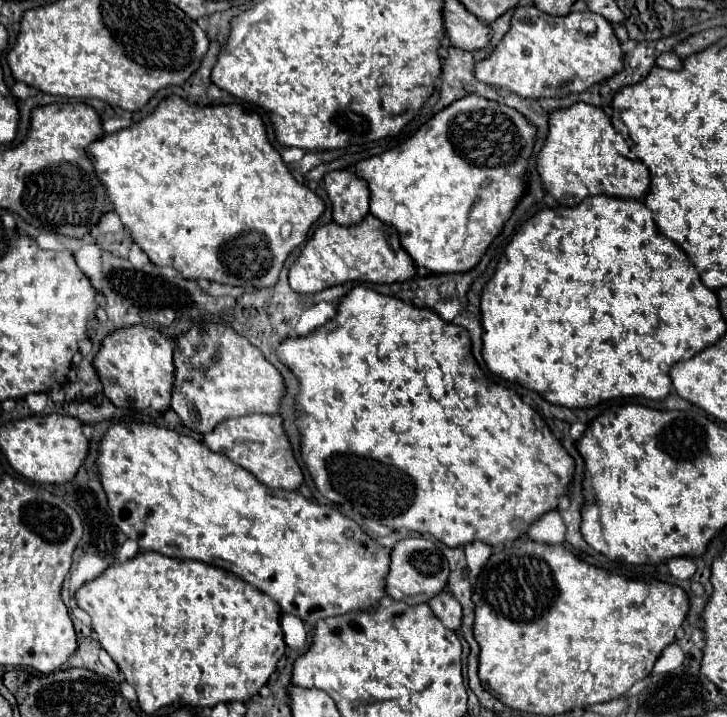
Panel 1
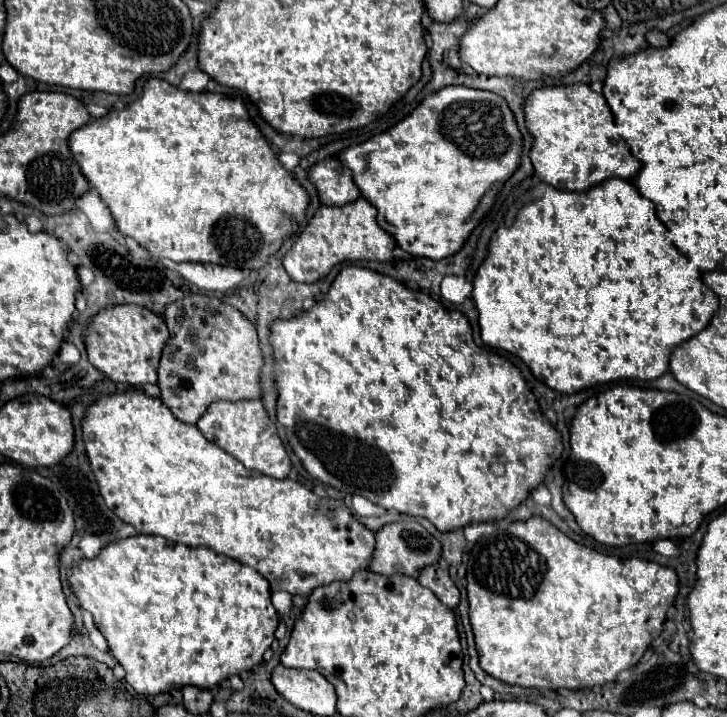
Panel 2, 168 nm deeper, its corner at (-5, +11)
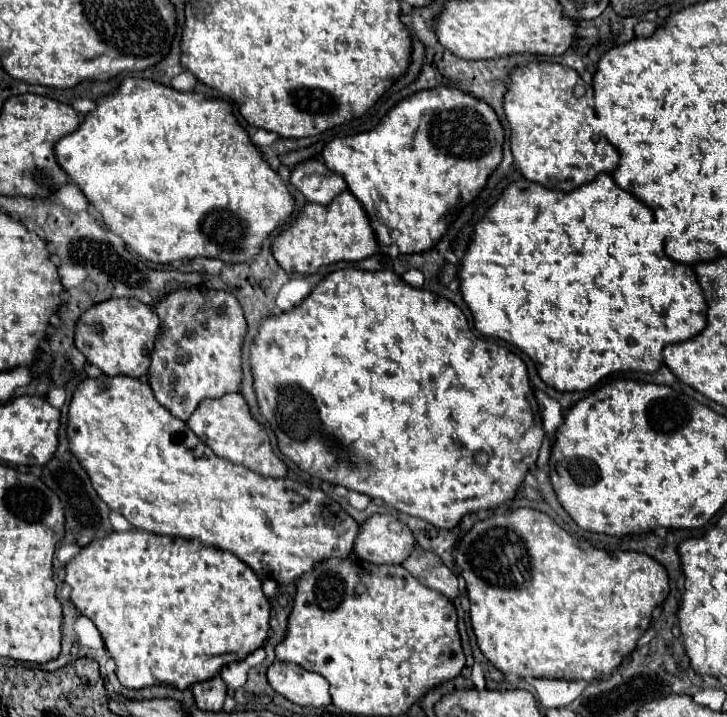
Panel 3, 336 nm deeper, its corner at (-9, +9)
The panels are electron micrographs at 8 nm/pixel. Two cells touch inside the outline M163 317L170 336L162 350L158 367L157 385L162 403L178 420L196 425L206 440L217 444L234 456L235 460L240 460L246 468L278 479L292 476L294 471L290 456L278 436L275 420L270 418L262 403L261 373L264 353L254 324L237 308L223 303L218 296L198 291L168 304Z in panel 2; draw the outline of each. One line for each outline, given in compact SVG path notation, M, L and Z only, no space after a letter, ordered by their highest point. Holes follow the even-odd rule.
M194 291L189 296L168 304L163 317L170 336L162 350L158 367L159 399L162 399L162 403L178 420L195 425L215 402L263 398L261 373L264 367L264 353L256 327L242 312L230 304L223 303L216 295Z
M262 399L215 402L195 425L206 440L217 444L222 450L234 456L235 460L240 460L246 468L278 479L292 476L294 471L290 456L278 436L275 420L270 418Z

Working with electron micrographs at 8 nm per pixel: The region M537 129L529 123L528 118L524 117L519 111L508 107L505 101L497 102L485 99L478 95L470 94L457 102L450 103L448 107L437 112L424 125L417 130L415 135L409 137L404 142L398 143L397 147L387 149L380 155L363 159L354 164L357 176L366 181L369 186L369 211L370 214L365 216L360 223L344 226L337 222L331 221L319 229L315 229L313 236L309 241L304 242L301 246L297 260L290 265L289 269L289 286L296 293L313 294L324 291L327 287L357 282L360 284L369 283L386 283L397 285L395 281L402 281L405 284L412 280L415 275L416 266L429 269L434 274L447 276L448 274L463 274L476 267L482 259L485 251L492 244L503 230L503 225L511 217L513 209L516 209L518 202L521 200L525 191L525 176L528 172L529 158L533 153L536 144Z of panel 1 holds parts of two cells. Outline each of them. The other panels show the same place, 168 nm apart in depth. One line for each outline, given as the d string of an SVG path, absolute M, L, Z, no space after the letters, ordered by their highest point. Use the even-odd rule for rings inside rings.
M470 94L457 102L450 103L448 107L437 112L424 125L417 130L415 135L409 137L404 142L398 143L397 147L387 149L380 155L363 159L354 164L357 176L366 181L369 186L369 211L371 215L377 217L384 225L393 227L397 230L399 243L402 249L411 256L415 266L429 269L434 274L447 276L448 274L463 274L476 267L482 259L485 251L492 244L503 230L503 225L511 217L513 209L516 209L525 191L525 176L528 172L529 158L533 153L536 144L537 129L529 123L528 118L524 117L519 111L508 107L505 101L497 102L485 99L478 95Z
M368 214L360 223L349 226L331 221L314 232L301 246L297 260L288 271L289 286L296 293L313 294L351 282L397 285L395 281L402 281L405 284L416 276L416 266L402 249L397 230L384 225L374 215Z

